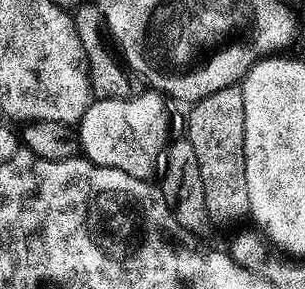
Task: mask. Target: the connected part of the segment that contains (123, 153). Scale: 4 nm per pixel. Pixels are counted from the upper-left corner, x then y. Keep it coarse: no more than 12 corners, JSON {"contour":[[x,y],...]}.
{"contour":[[150,89],[95,99],[78,121],[90,163],[150,180],[172,138]]}

